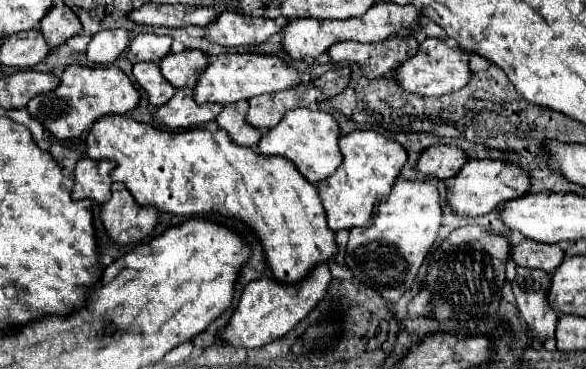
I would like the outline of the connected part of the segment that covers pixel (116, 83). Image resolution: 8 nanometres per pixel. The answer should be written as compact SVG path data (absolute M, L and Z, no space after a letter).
M68 65L60 75L60 85L50 93L36 95L30 99L26 109L32 117L36 117L44 127L52 121L52 135L56 139L74 139L80 137L86 129L90 129L96 119L104 115L126 115L138 105L140 93L132 85L132 81L118 67L82 67Z

